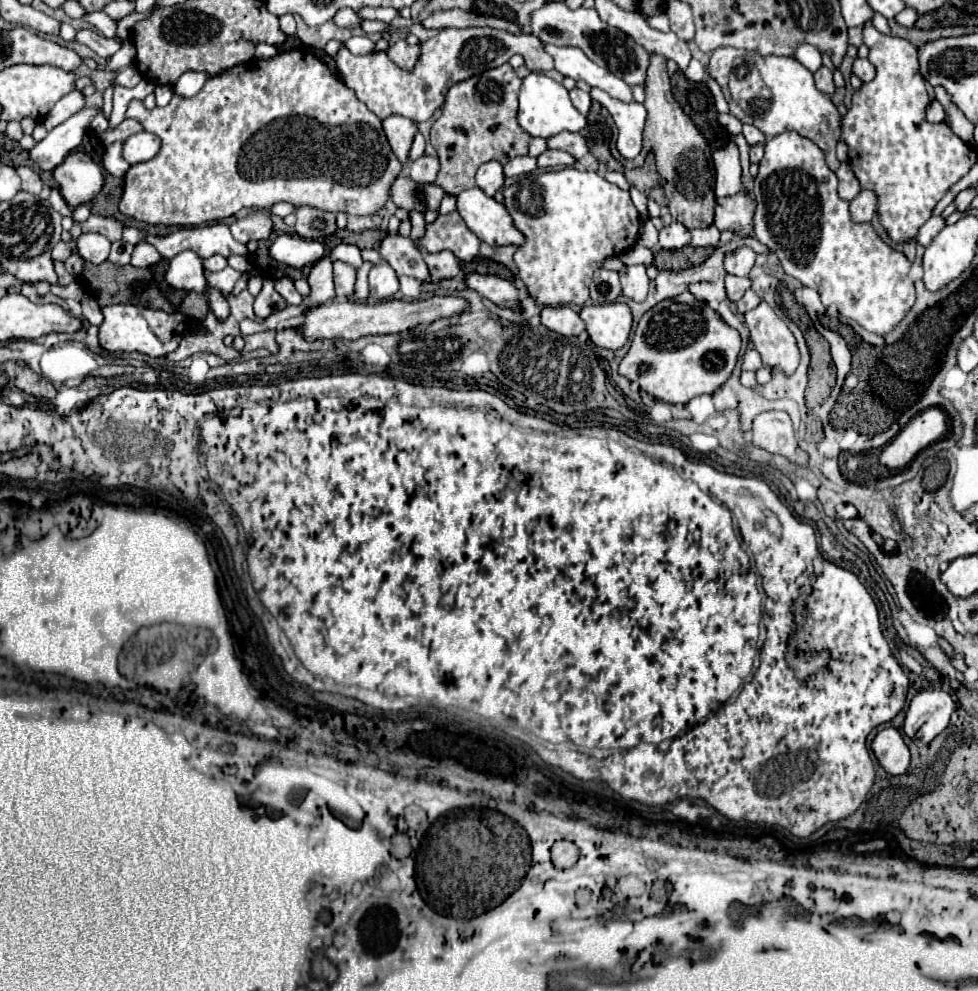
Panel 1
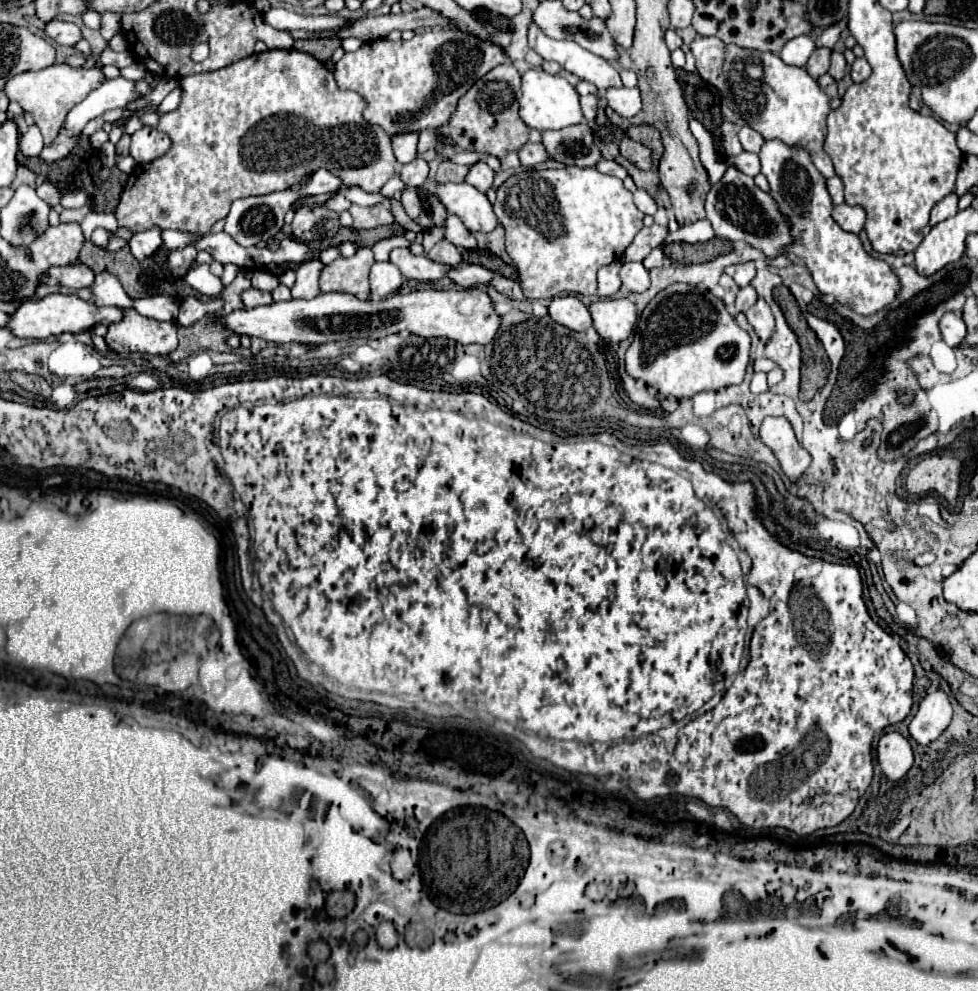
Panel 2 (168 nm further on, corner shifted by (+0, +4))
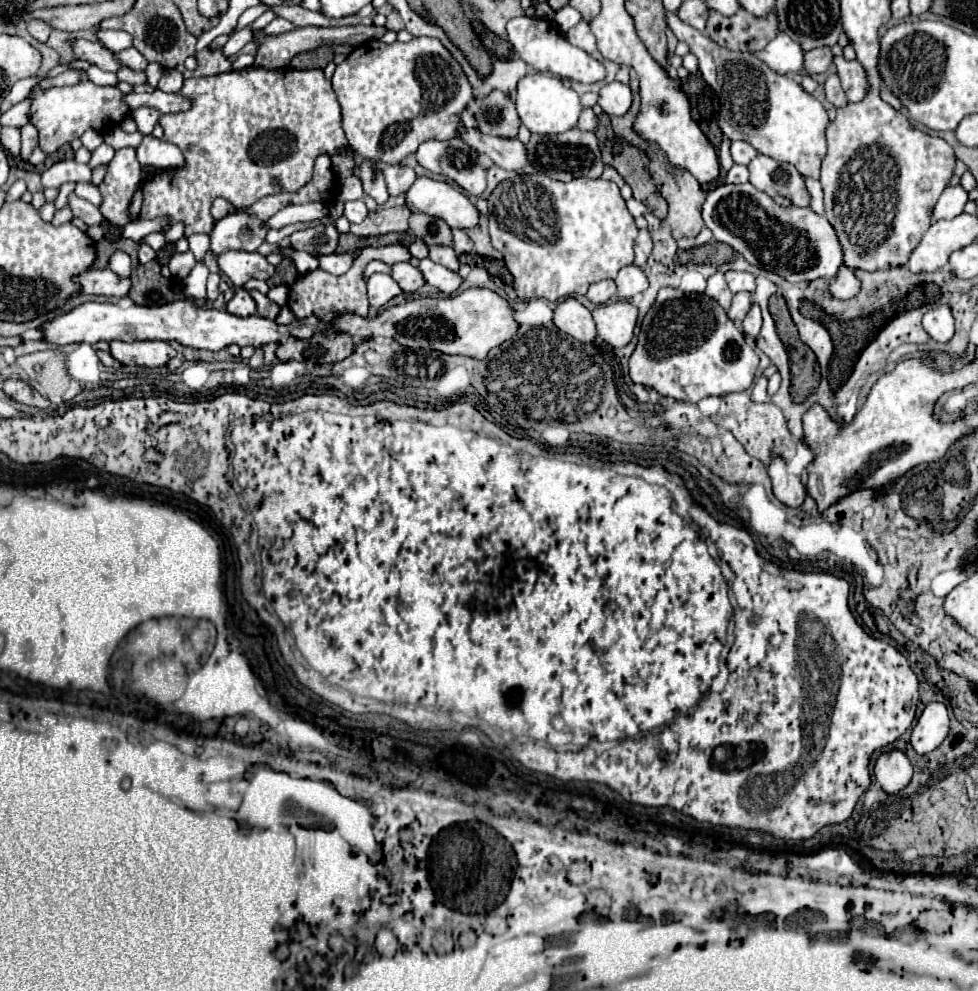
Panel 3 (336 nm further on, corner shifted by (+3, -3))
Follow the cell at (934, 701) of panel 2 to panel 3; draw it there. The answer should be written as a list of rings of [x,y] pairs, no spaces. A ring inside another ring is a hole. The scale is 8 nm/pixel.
[[[930,702],[926,704],[922,716],[918,718],[910,744],[918,754],[928,754],[936,750],[942,740],[948,736],[948,710],[942,702]]]

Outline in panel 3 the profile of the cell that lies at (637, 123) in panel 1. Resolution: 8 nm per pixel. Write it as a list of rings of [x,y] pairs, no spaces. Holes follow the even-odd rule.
[[[610,82],[600,88],[598,104],[608,116],[624,116],[632,104],[632,94],[626,84]]]

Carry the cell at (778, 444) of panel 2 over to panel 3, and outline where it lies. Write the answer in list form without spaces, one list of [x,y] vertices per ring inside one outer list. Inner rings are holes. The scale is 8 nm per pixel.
[[[774,454],[770,456],[770,464],[768,464],[768,476],[772,480],[772,490],[774,490],[774,496],[784,502],[786,506],[800,506],[804,502],[804,486],[800,482],[798,476],[794,474],[788,474],[786,472],[786,462],[780,454]]]

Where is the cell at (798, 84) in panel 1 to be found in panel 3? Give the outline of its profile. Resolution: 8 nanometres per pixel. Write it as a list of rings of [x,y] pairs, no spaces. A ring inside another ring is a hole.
[[[668,14],[666,22],[676,34],[676,38],[686,42],[692,54],[698,58],[698,68],[702,72],[702,78],[716,80],[716,68],[718,68],[718,80],[722,80],[722,96],[724,96],[720,122],[722,122],[722,128],[726,124],[734,130],[734,132],[724,132],[724,136],[728,136],[730,140],[746,140],[760,154],[766,154],[778,162],[790,162],[798,168],[802,176],[818,180],[820,162],[826,154],[824,130],[830,122],[824,106],[812,94],[808,94],[800,86],[800,82],[796,82],[790,76],[772,72],[754,54],[732,52],[726,48],[720,48],[714,42],[710,50],[706,50],[704,46],[706,36],[702,32],[680,22],[676,14]]]

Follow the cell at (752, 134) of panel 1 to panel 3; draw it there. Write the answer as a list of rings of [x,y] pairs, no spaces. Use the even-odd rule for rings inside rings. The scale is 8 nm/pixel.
[[[736,140],[736,142],[732,142],[730,154],[732,154],[732,158],[734,158],[736,164],[748,164],[758,152],[752,148],[752,144],[748,144],[744,140]]]

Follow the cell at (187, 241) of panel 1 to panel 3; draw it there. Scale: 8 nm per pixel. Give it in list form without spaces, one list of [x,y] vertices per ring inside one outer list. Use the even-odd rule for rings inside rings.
[[[224,252],[218,256],[218,266],[236,286],[244,286],[250,278],[268,280],[274,274],[274,266],[258,252]]]

